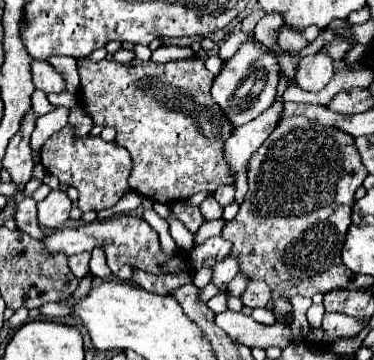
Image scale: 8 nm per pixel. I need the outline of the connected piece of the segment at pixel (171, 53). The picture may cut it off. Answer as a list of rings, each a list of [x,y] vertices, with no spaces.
[[[161,45],[159,49],[153,51],[151,61],[153,63],[169,63],[169,61],[179,61],[179,59],[191,59],[195,53],[189,47],[165,47]]]

